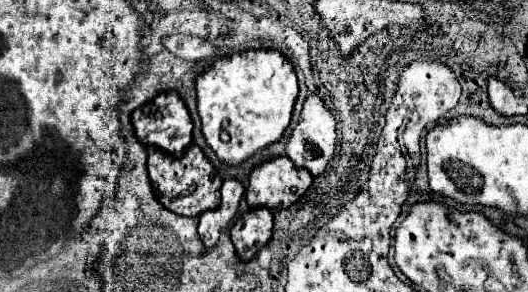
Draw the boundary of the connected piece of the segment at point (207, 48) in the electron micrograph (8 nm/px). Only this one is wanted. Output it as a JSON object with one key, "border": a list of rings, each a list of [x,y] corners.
{"border":[[[172,34],[164,38],[164,46],[178,58],[188,62],[200,62],[214,56],[216,46],[212,46],[208,40],[196,38],[196,36],[184,36],[184,34]]]}

